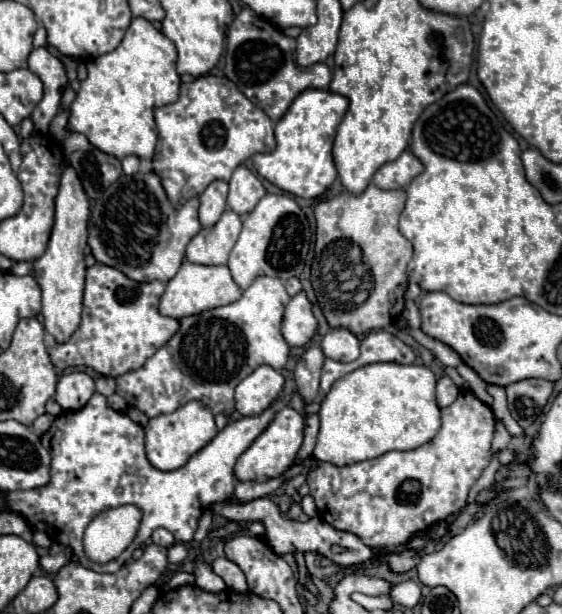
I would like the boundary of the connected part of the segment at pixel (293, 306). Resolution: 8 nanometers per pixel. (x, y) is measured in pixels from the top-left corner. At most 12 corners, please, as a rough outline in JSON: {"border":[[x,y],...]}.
{"border":[[306,294],[284,310],[282,336],[290,346],[306,346],[316,318]]}

